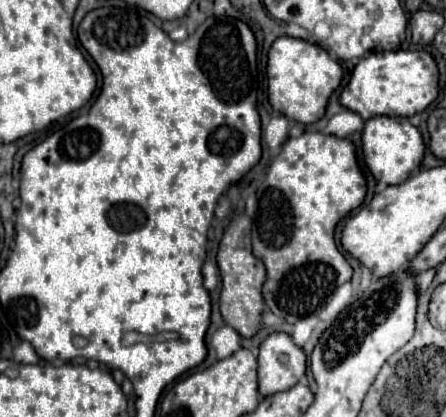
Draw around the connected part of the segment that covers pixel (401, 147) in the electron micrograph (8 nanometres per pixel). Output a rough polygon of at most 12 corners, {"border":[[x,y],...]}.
{"border":[[374,116],[362,154],[380,184],[420,168],[424,140],[406,118]]}

